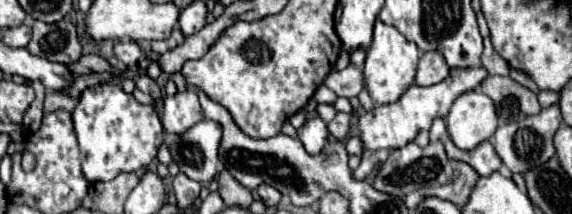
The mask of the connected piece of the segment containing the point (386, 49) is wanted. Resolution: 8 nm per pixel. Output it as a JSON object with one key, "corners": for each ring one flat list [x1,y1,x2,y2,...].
{"corners":[[377,21,373,33,373,45,367,49,367,59,365,59,365,83,371,99,377,105,387,105,397,101,397,97,401,97,401,93,405,93,405,89,409,89,409,85,413,83,417,61,419,61,417,45,413,45,413,41,407,41,391,25]]}

